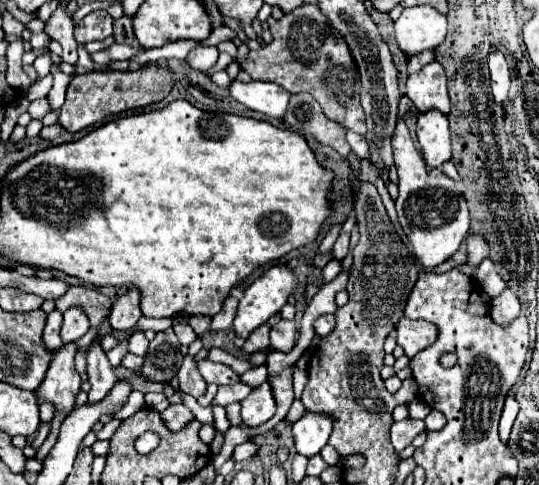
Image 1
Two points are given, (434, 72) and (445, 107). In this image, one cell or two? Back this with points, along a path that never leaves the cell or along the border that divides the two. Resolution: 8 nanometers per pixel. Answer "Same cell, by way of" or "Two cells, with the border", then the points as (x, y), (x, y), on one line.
Same cell, by way of (422, 93)

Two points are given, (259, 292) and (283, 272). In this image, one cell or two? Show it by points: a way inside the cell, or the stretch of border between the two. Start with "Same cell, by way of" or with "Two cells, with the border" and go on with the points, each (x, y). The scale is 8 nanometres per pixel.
Same cell, by way of (273, 286)

